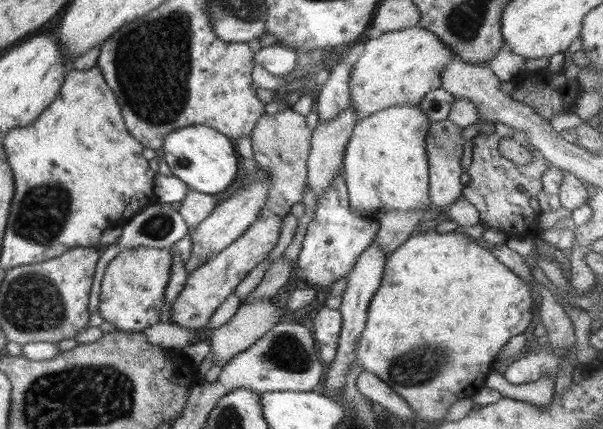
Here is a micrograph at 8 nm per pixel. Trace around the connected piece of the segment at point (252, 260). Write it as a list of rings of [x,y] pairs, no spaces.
[[[280,215],[257,218],[232,245],[221,250],[217,256],[207,260],[191,272],[179,292],[179,297],[171,305],[170,317],[172,317],[174,324],[188,330],[204,329],[217,307],[221,306],[234,293],[236,287],[245,279],[249,271],[262,263],[271,250],[275,248],[281,239],[279,231],[281,231],[282,219],[283,217]]]

